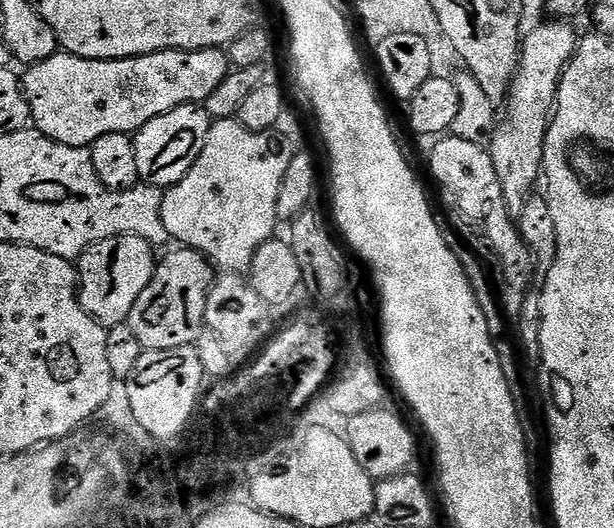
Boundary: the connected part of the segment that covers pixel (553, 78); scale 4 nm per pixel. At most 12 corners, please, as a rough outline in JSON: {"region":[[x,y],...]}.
{"region":[[565,21],[528,28],[487,144],[513,220],[542,178]]}

